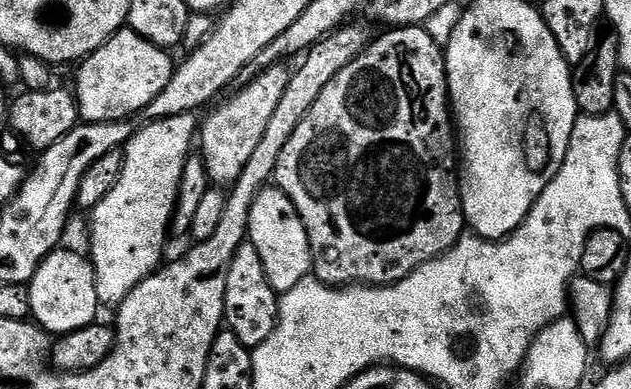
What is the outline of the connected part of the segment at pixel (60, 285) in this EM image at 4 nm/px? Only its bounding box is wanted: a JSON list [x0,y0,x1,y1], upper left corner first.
[29,246,99,334]

